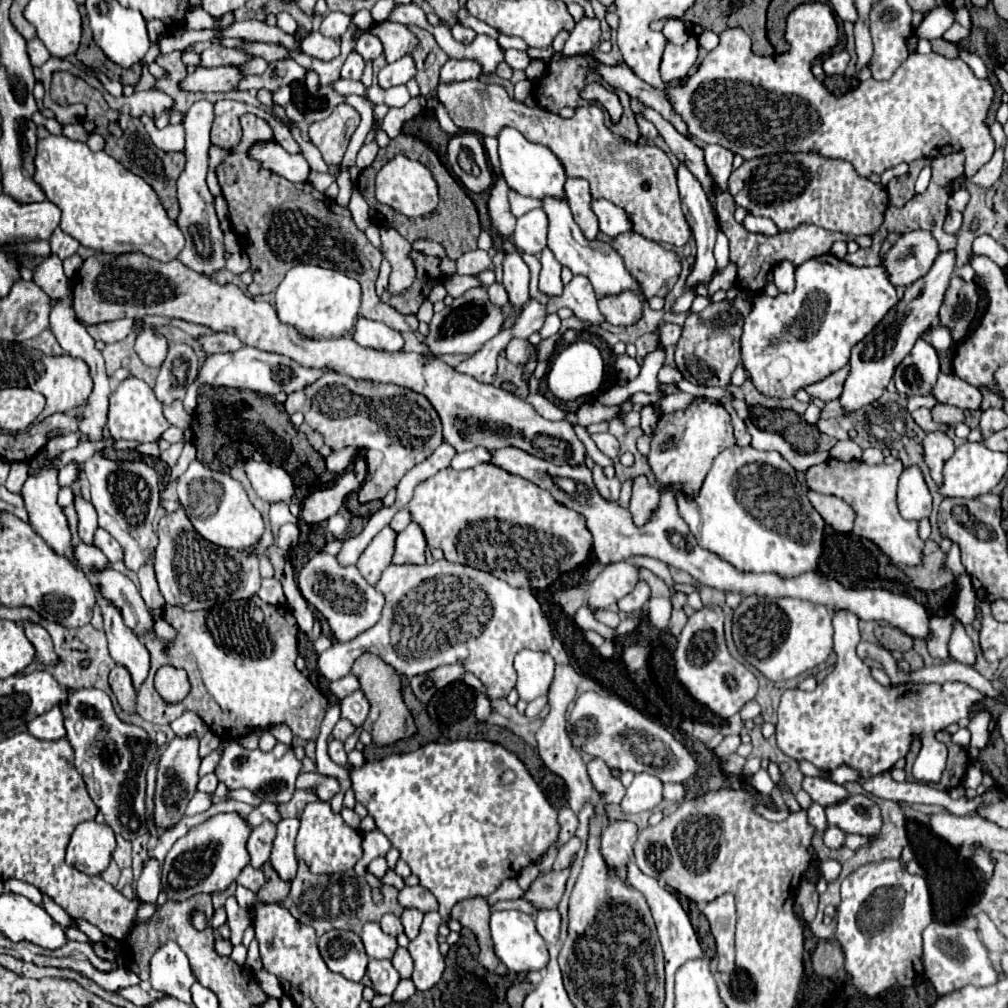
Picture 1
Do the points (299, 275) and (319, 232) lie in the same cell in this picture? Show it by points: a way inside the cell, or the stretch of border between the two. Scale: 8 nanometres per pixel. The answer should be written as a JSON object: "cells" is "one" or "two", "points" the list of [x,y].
{"cells":"two","points":[[276,290],[284,276],[288,273],[288,270],[298,266],[298,264],[318,265],[332,270]]}

